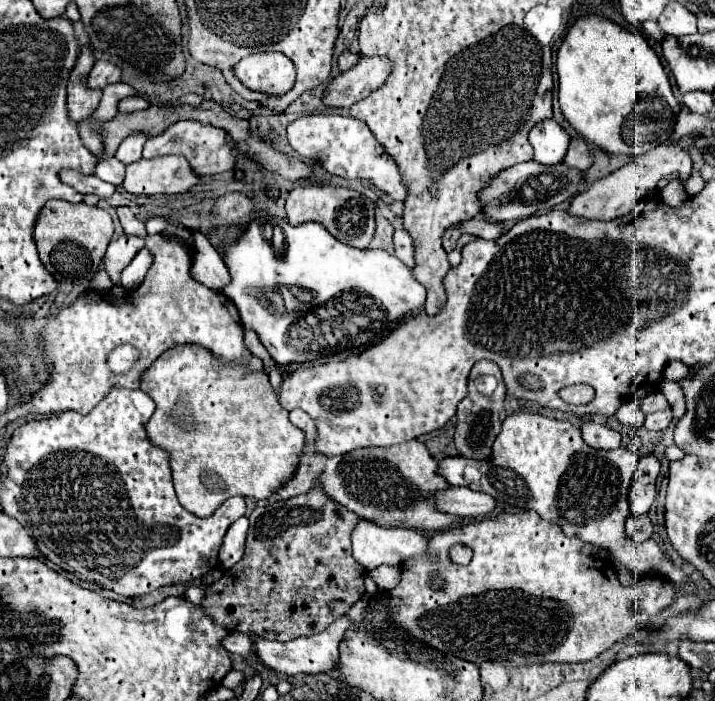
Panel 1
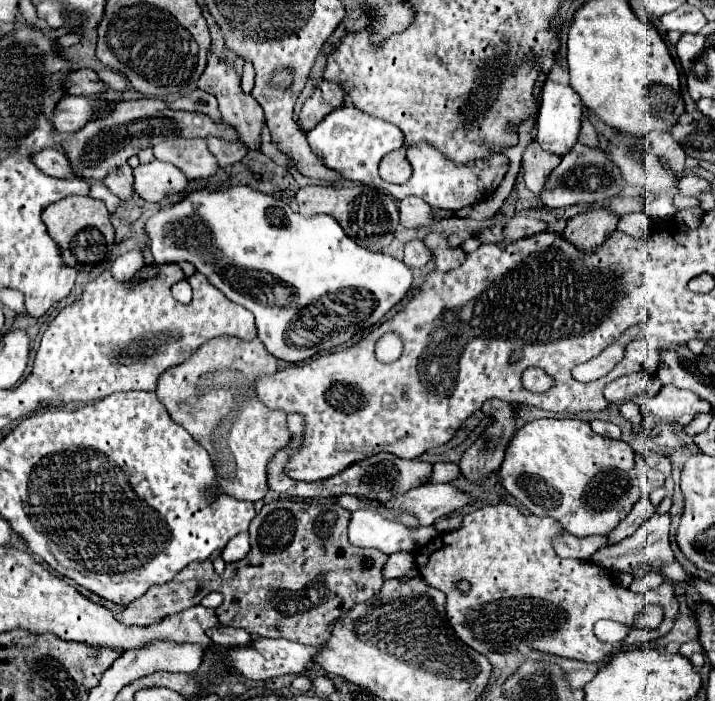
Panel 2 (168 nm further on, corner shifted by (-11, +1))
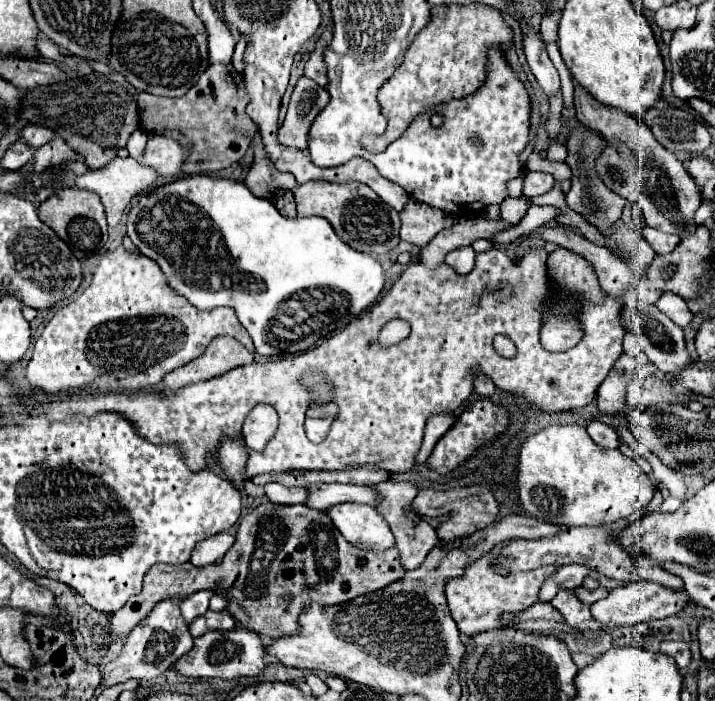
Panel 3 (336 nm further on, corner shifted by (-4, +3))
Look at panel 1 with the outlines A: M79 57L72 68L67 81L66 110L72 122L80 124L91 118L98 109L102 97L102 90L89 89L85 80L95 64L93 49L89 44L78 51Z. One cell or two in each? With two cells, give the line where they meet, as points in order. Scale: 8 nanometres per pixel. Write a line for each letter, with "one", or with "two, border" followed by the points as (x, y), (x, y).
A: one

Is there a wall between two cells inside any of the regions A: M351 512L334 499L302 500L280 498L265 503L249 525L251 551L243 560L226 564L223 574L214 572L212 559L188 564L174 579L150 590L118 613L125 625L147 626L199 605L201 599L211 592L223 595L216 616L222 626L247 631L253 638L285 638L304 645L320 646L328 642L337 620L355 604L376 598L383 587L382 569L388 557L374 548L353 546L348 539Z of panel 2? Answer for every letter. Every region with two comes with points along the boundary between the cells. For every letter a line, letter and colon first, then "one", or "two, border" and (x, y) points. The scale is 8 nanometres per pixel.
A: one

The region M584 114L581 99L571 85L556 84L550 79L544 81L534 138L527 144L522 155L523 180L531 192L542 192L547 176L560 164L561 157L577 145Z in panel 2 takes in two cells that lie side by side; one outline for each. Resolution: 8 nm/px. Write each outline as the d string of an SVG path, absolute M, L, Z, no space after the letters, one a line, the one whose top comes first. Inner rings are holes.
M550 79L544 81L540 97L540 110L536 116L536 131L534 132L534 137L540 144L540 148L547 149L548 152L553 152L561 157L567 151L571 151L578 143L584 114L585 109L581 105L581 99L571 88L571 85L556 84Z
M535 137L530 140L522 155L523 180L533 193L542 192L546 178L560 164L561 156L540 148Z

